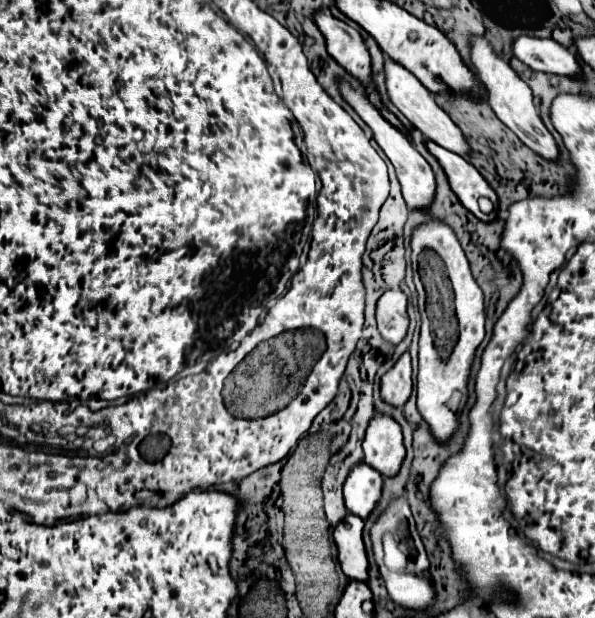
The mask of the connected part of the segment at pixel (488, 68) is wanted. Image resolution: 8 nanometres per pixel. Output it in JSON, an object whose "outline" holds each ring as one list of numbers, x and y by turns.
{"outline":[[474,38,472,40,472,62,476,66,476,74,482,80,482,84,488,90,488,104,492,106,494,114,502,124,506,124,530,150,538,152,538,156,556,162,560,158,560,150,556,146,556,140,548,132,548,128,542,124,538,110,532,102,532,92,524,80,500,58,494,54,492,46,486,42,486,38]]}

